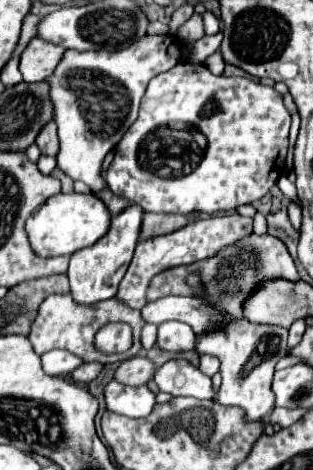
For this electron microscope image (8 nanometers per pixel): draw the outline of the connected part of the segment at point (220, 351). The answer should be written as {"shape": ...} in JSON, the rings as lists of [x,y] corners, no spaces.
{"shape":[[[246,319],[230,323],[220,331],[202,335],[196,343],[198,353],[216,355],[220,359],[222,385],[218,391],[218,403],[224,407],[240,407],[246,421],[262,421],[274,409],[274,393],[270,389],[276,363],[286,357],[288,331],[282,327],[254,325]]]}

